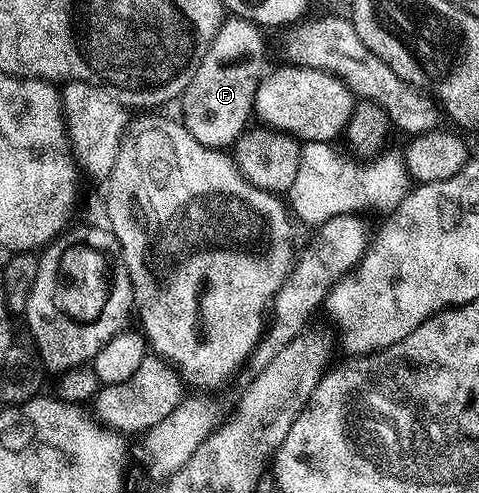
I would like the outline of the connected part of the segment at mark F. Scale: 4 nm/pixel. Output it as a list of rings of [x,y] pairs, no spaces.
[[[229,17],[222,22],[211,49],[203,53],[191,85],[181,94],[180,122],[199,141],[199,145],[218,149],[232,148],[237,138],[250,126],[255,115],[253,102],[257,87],[267,74],[265,67],[265,39],[262,28],[250,19]]]

